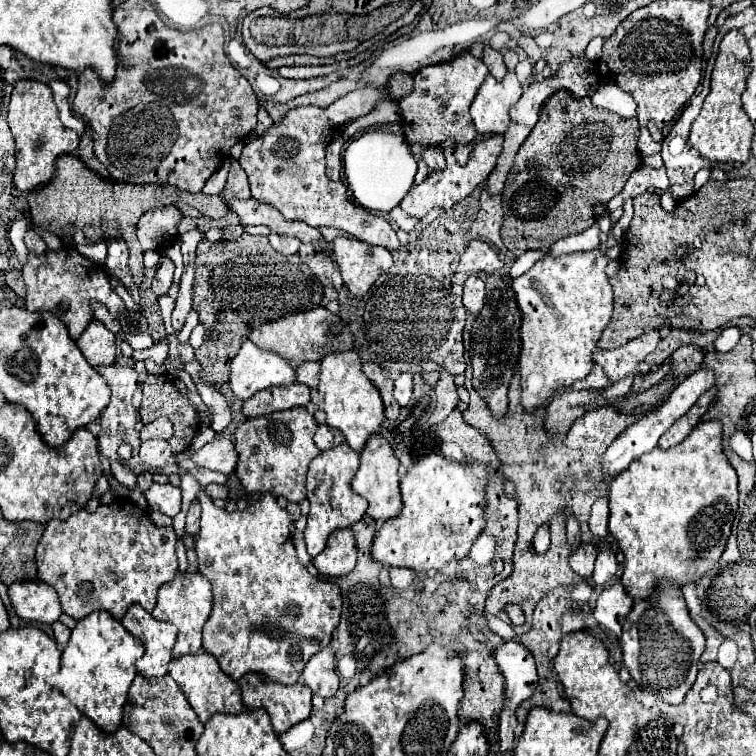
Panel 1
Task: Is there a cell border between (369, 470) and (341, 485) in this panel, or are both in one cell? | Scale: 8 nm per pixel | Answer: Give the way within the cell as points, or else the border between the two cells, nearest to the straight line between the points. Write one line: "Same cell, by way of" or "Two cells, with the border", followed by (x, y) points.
Two cells, with the border (360, 453), (360, 466), (351, 482), (351, 488), (353, 492), (356, 492), (368, 502), (366, 517)

